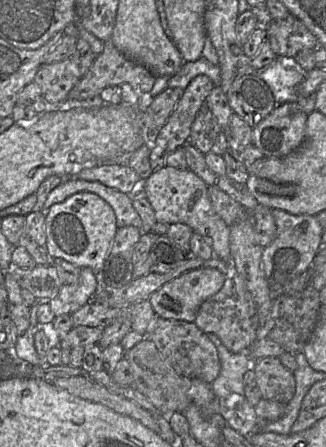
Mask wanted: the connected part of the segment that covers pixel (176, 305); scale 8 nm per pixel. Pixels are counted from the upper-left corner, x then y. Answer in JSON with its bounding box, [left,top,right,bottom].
[148,267,224,322]

